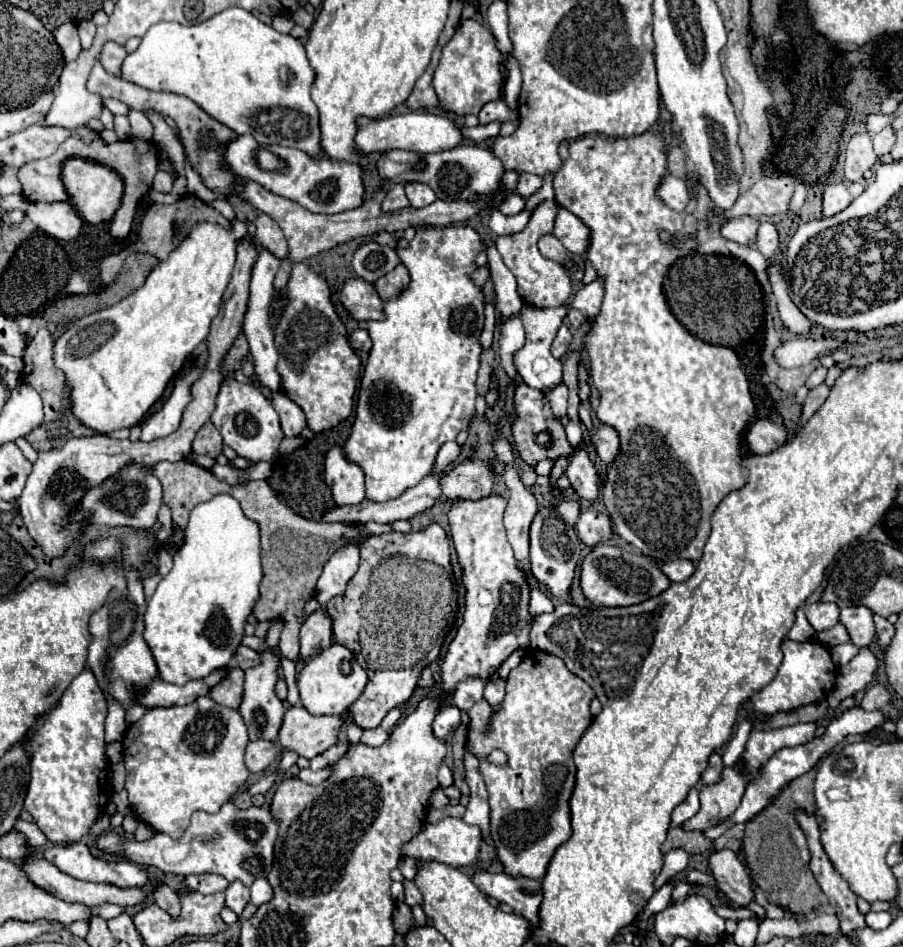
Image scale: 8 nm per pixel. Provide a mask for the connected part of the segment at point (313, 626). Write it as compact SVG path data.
M325 609L313 611L301 627L301 657L309 659L333 643L333 623Z

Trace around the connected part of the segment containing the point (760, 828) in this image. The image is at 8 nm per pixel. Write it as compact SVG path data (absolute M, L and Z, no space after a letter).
M815 769L793 779L789 783L789 789L783 789L781 795L771 801L771 805L767 805L755 819L745 825L745 855L751 855L751 873L757 885L765 889L767 901L771 905L783 907L791 915L809 915L811 911L829 905L829 899L825 899L819 883L809 869L807 841L793 817L793 811L797 807L805 809L807 813L815 811L813 781Z

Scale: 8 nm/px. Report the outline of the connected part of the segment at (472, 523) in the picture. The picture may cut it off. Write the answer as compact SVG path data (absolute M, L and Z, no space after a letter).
M485 497L479 501L457 501L449 511L449 527L453 545L459 555L459 565L463 569L463 587L465 587L465 613L463 621L457 627L457 633L443 657L441 663L441 693L451 695L457 689L461 679L487 679L497 667L519 647L529 645L529 587L525 583L523 573L515 567L513 549L507 541L507 533L503 527L505 501L501 497Z

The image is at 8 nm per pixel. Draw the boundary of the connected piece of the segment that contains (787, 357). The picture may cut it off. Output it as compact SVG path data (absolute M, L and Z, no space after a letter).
M789 339L789 341L783 341L783 345L777 347L777 351L773 351L773 357L777 359L777 363L781 367L791 369L791 367L801 367L805 363L811 363L819 355L841 349L843 345L845 345L845 341L841 341L841 339L821 339L821 341Z

